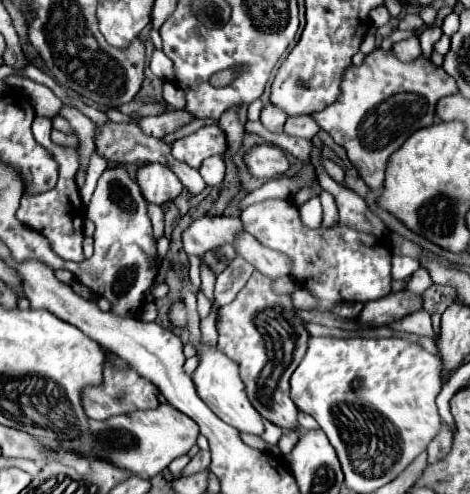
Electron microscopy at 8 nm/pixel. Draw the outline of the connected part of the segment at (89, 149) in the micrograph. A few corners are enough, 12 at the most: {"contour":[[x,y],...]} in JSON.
{"contour":[[77,109],[59,115],[77,131],[81,167],[75,175],[85,183],[89,159],[95,153],[95,123]]}

